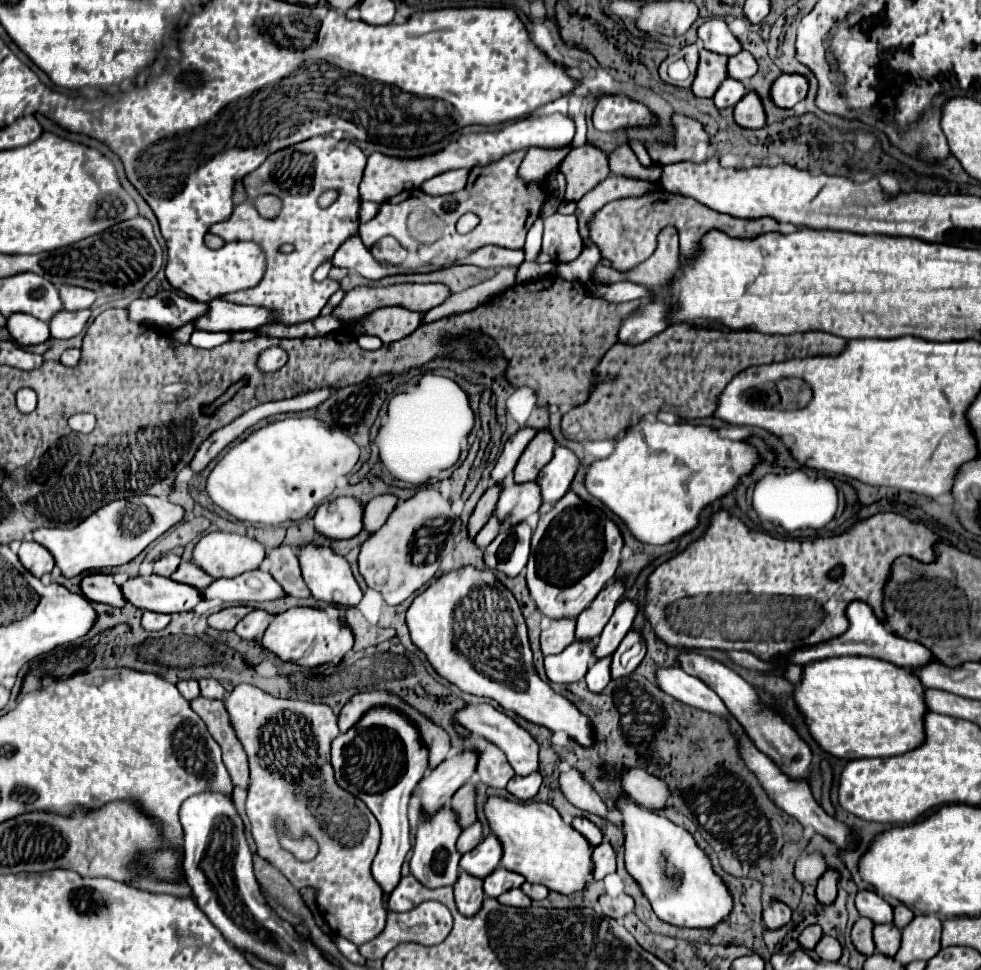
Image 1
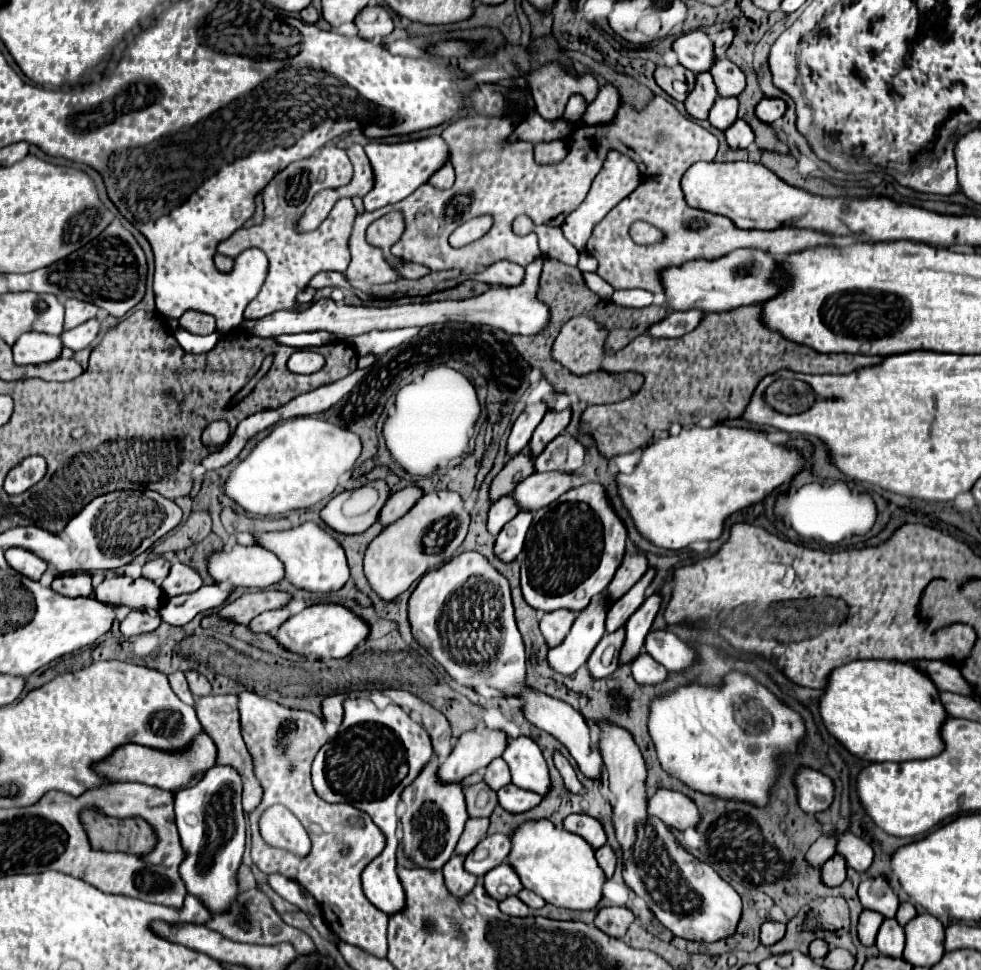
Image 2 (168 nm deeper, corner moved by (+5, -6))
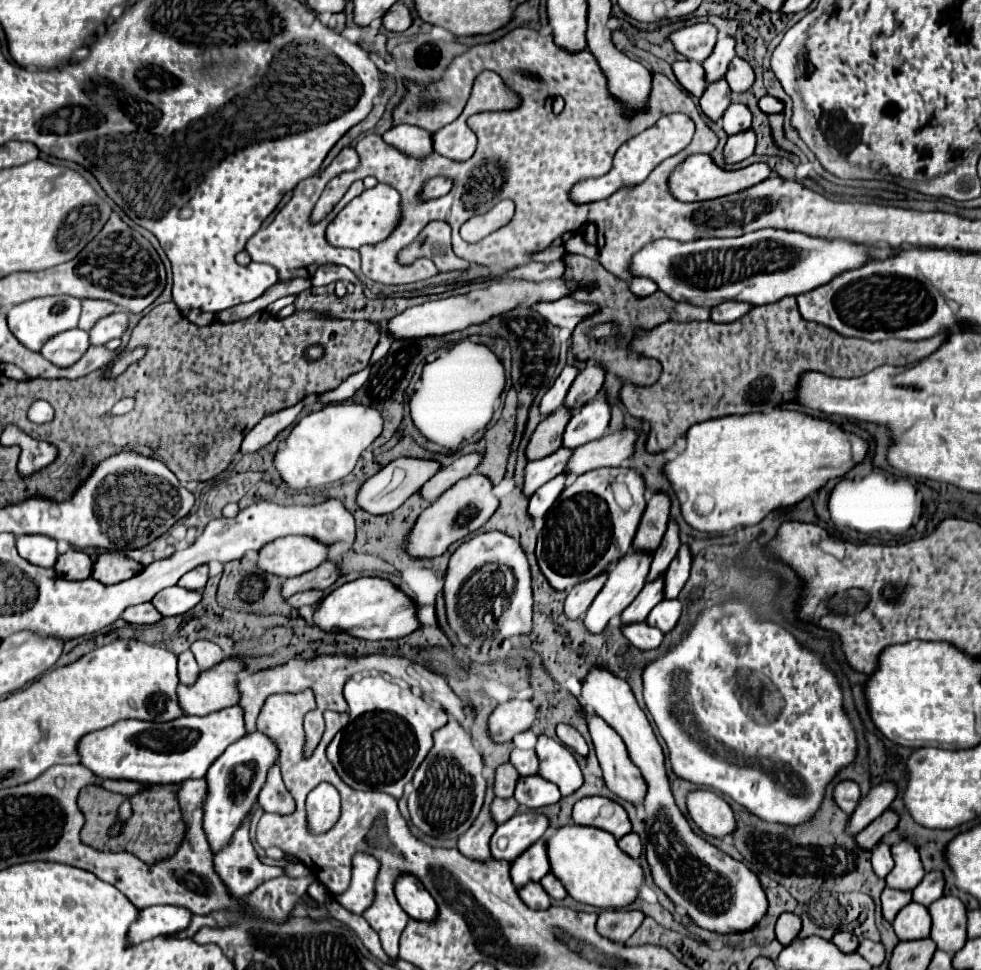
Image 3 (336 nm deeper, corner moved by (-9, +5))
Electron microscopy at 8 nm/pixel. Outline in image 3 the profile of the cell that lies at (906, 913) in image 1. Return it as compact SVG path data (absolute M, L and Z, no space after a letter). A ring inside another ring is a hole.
M936 871L926 873L924 879L920 881L920 885L912 891L912 901L928 907L932 901L942 897L942 889L944 889L942 873L936 873Z

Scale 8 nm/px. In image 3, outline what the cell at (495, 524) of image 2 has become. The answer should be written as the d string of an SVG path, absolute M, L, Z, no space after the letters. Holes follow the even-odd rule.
M560 447L554 455L548 455L540 461L530 461L524 469L522 495L530 499L538 487L560 475L564 471L564 459L568 459L568 455L572 455L572 451L564 451L564 447Z

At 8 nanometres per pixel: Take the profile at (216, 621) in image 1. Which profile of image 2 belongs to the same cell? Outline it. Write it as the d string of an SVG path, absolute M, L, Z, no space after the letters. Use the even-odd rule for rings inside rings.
M258 590L258 592L248 592L244 596L240 596L238 600L226 604L220 610L220 616L234 620L234 622L242 622L242 624L250 624L252 618L256 618L258 614L266 612L266 610L276 610L286 606L292 600L292 596L288 592L282 590Z

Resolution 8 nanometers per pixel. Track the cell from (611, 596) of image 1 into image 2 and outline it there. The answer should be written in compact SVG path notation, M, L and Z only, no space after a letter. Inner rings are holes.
M626 552L620 568L614 574L614 580L608 586L608 598L616 600L624 596L648 570L648 560L644 554L630 554Z

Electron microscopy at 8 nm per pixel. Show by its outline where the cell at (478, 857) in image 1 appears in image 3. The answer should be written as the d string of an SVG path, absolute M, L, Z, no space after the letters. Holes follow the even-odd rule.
M516 813L506 823L498 825L492 841L490 841L490 853L494 859L512 861L522 851L526 851L532 843L536 843L548 829L548 819L538 813ZM505 837L508 839L506 849Z

